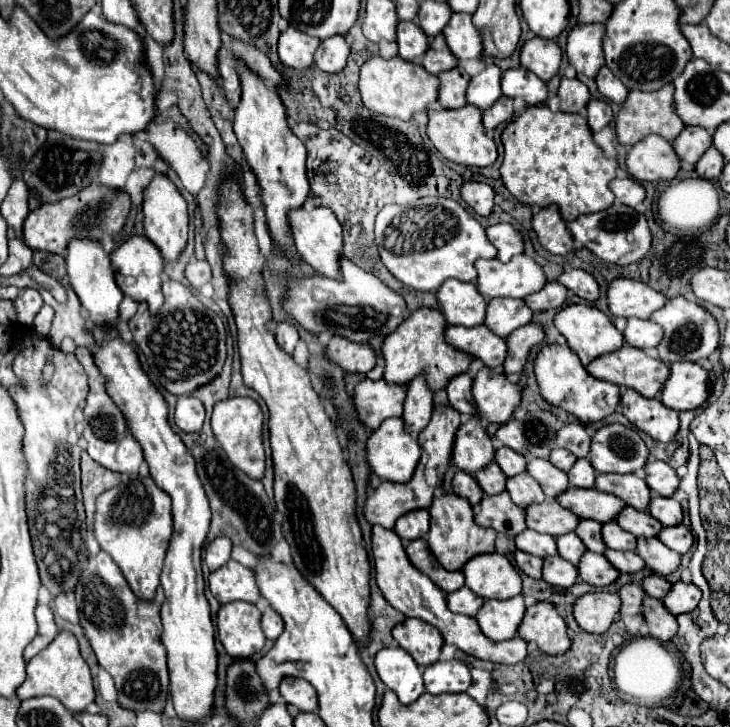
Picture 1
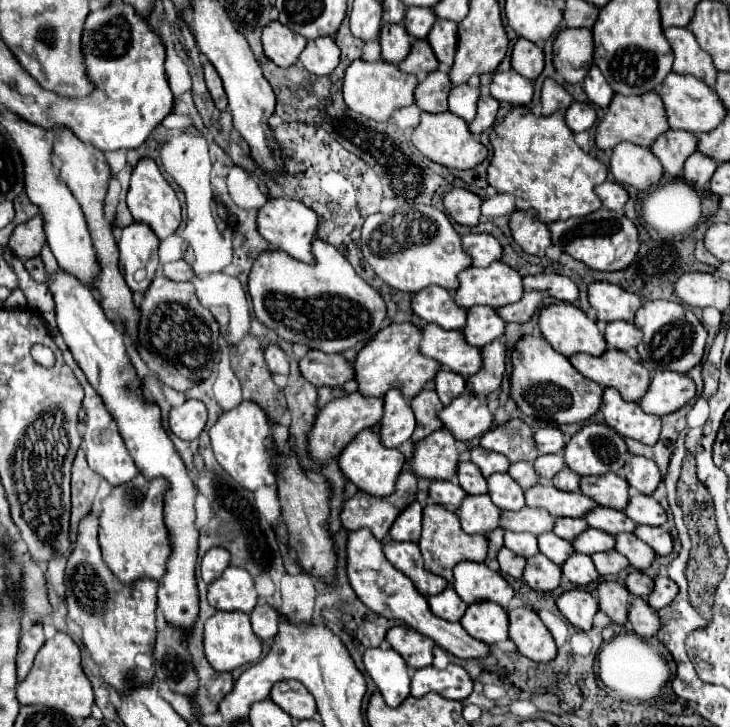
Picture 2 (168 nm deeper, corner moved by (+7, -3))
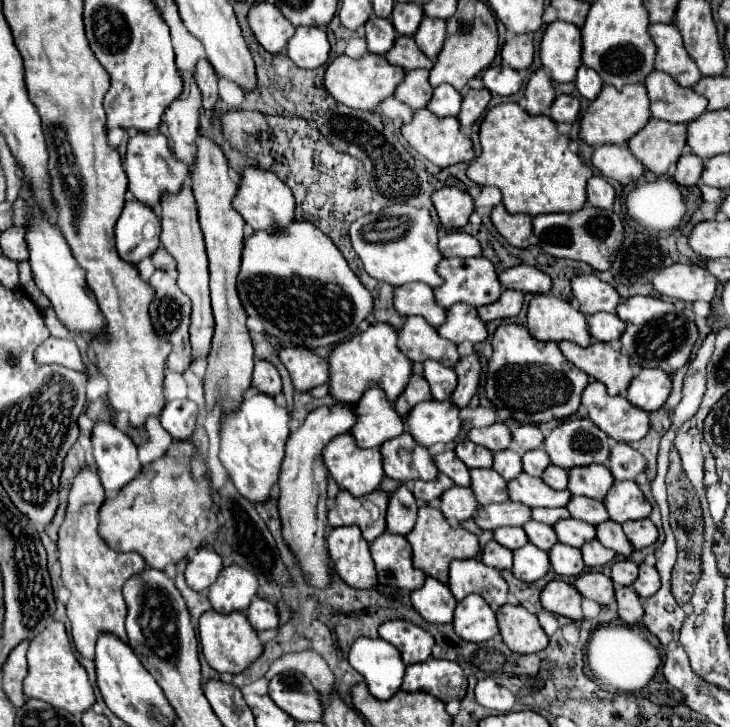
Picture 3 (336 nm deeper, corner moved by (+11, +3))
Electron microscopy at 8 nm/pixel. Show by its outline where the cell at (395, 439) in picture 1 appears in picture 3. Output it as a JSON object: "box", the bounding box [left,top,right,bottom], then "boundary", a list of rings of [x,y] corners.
{"box":[324,434,384,498],"boundary":[[[340,434],[324,448],[324,466],[334,482],[356,498],[374,492],[384,478],[380,452],[356,448],[352,434]]]}

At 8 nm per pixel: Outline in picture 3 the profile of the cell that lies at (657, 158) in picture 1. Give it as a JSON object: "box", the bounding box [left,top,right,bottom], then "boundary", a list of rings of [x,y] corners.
{"box":[592,144,644,186],"boundary":[[[624,144],[598,146],[592,154],[592,166],[606,180],[616,180],[624,186],[636,182],[644,172],[644,166],[628,152],[628,148],[624,148]]]}

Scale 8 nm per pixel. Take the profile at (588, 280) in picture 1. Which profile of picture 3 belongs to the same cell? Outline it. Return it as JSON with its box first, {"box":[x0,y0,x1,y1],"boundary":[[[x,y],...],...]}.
{"box":[500,264,552,294],"boundary":[[[518,264],[508,270],[500,272],[500,284],[504,284],[504,290],[520,290],[520,292],[532,292],[532,294],[544,294],[550,292],[552,280],[546,276],[542,270],[528,266],[528,264]]]}

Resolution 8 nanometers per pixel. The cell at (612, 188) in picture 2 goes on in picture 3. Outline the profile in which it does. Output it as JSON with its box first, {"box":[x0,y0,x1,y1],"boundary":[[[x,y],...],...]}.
{"box":[586,176,614,208],"boundary":[[[592,176],[588,180],[586,192],[588,192],[588,204],[596,208],[612,208],[614,188],[602,176]]]}

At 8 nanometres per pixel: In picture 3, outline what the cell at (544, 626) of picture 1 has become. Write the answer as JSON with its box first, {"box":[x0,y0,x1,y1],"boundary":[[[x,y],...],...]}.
{"box":[498,604,548,654],"boundary":[[[504,604],[498,612],[498,628],[504,644],[518,654],[534,654],[548,646],[548,636],[538,624],[536,614],[528,612],[524,606]]]}

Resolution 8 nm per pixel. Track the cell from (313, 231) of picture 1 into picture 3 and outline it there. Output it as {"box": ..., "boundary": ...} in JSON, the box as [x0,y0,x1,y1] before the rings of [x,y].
{"box":[232,166,296,232],"boundary":[[[246,166],[240,174],[238,192],[232,200],[232,206],[244,218],[248,228],[270,232],[272,228],[286,228],[294,220],[296,204],[294,204],[294,196],[290,188],[274,172],[268,172],[258,166]]]}

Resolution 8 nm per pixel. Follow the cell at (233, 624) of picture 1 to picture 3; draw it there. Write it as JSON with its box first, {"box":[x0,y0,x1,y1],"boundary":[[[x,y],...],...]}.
{"box":[198,610,264,674],"boundary":[[[208,610],[200,618],[198,626],[202,652],[208,664],[220,672],[220,674],[240,674],[244,672],[254,660],[258,660],[264,652],[264,646],[256,634],[254,628],[250,628],[248,618],[244,612],[232,612],[232,614],[220,614],[216,610]]]}

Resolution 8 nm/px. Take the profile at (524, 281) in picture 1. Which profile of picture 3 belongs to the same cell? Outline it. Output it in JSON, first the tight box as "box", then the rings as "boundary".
{"box":[434,256,502,308],"boundary":[[[484,256],[476,258],[442,258],[436,266],[436,272],[444,278],[444,284],[434,290],[436,304],[442,308],[450,308],[456,302],[464,302],[468,306],[480,308],[496,302],[502,294],[502,286],[498,280],[498,272],[490,260]]]}

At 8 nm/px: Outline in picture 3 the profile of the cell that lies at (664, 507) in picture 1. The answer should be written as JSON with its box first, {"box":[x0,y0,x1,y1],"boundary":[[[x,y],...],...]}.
{"box":[604,480,652,524],"boundary":[[[632,480],[614,482],[604,498],[604,506],[610,520],[620,522],[620,524],[628,520],[648,518],[652,512],[650,502],[644,498],[642,490]]]}

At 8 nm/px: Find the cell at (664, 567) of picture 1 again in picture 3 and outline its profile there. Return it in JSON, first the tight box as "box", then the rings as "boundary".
{"box":[596,520,632,556],"boundary":[[[612,520],[600,522],[596,526],[596,538],[600,540],[602,546],[614,550],[616,554],[622,554],[622,556],[630,556],[632,554],[632,544],[628,544],[628,538],[622,532],[622,526],[612,522]]]}

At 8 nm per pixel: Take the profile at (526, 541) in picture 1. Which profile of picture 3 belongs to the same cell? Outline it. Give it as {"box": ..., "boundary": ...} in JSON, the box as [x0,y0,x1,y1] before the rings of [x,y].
{"box":[494,528,528,550],"boundary":[[[498,528],[498,530],[494,530],[494,540],[508,550],[522,548],[528,542],[522,528]]]}

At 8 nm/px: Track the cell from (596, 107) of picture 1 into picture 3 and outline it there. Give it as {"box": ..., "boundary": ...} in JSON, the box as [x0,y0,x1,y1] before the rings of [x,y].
{"box":[550,96,580,122],"boundary":[[[558,96],[550,108],[550,118],[554,122],[574,122],[580,112],[580,102],[574,96]]]}

